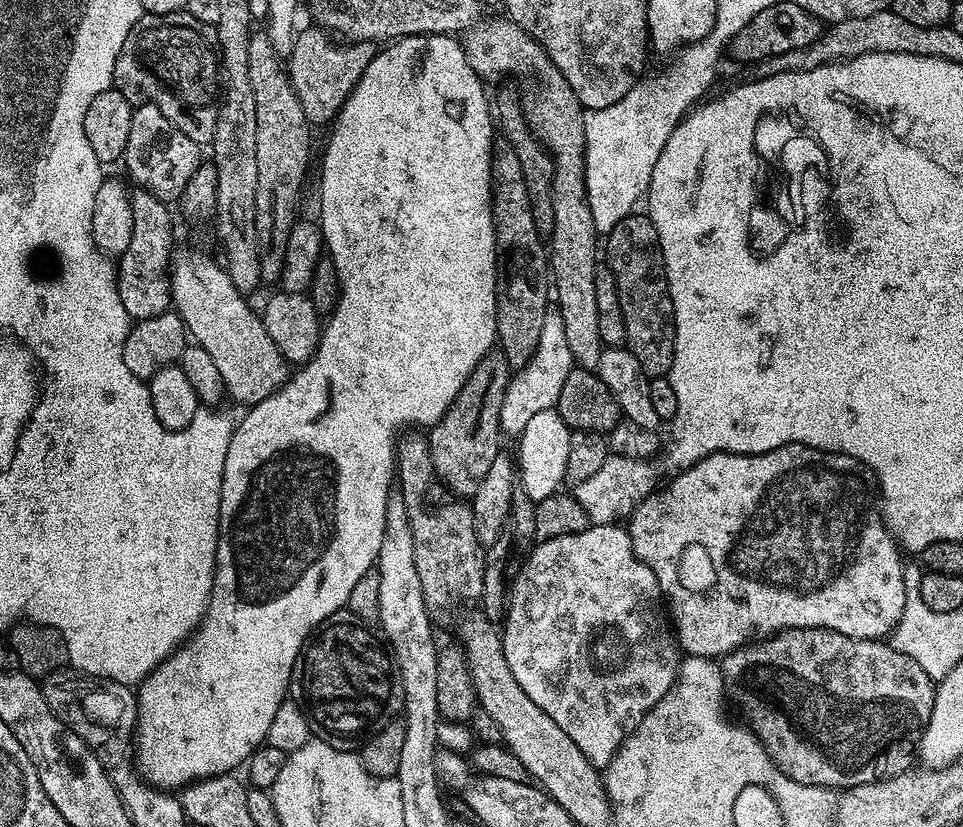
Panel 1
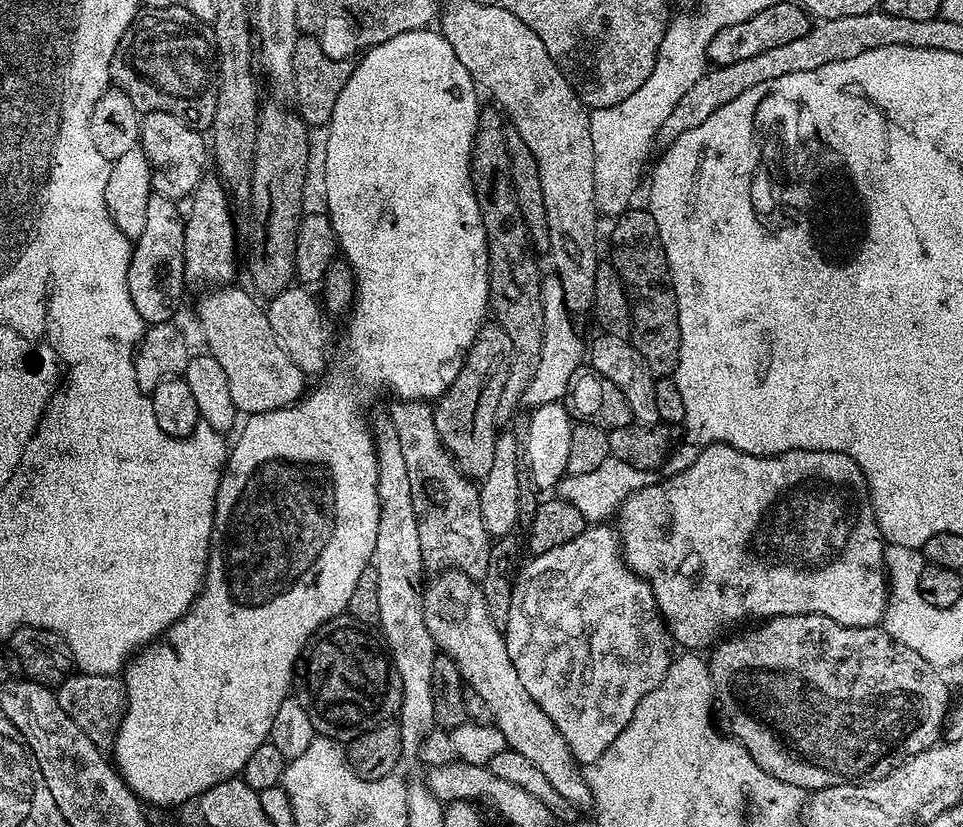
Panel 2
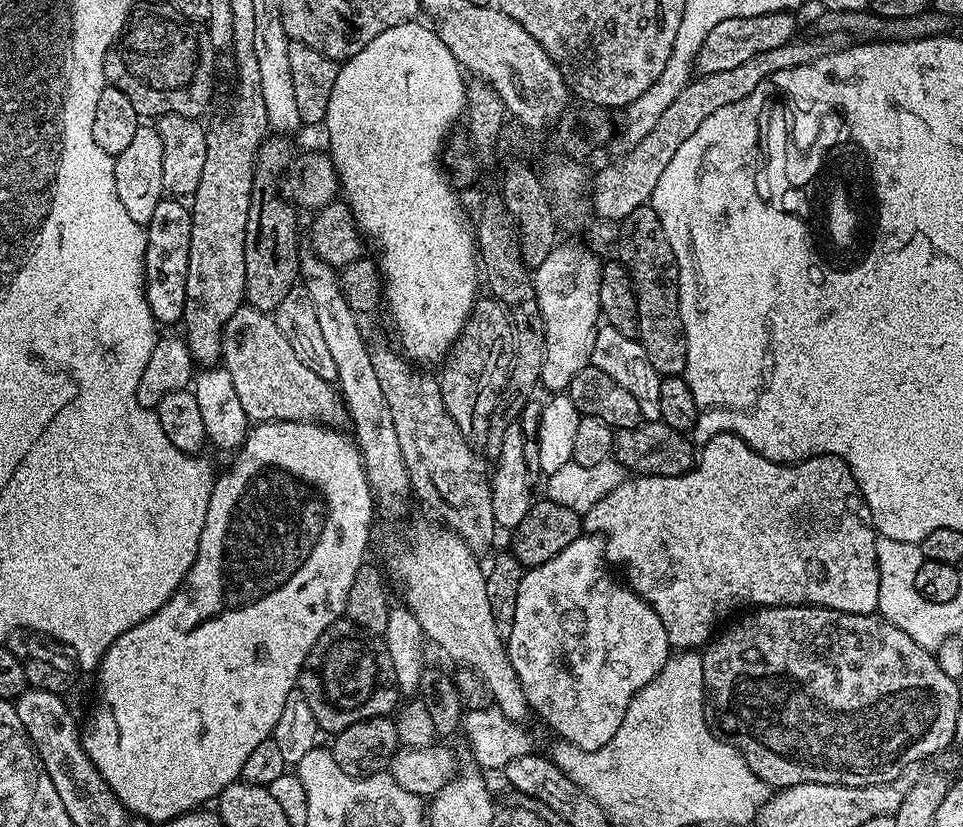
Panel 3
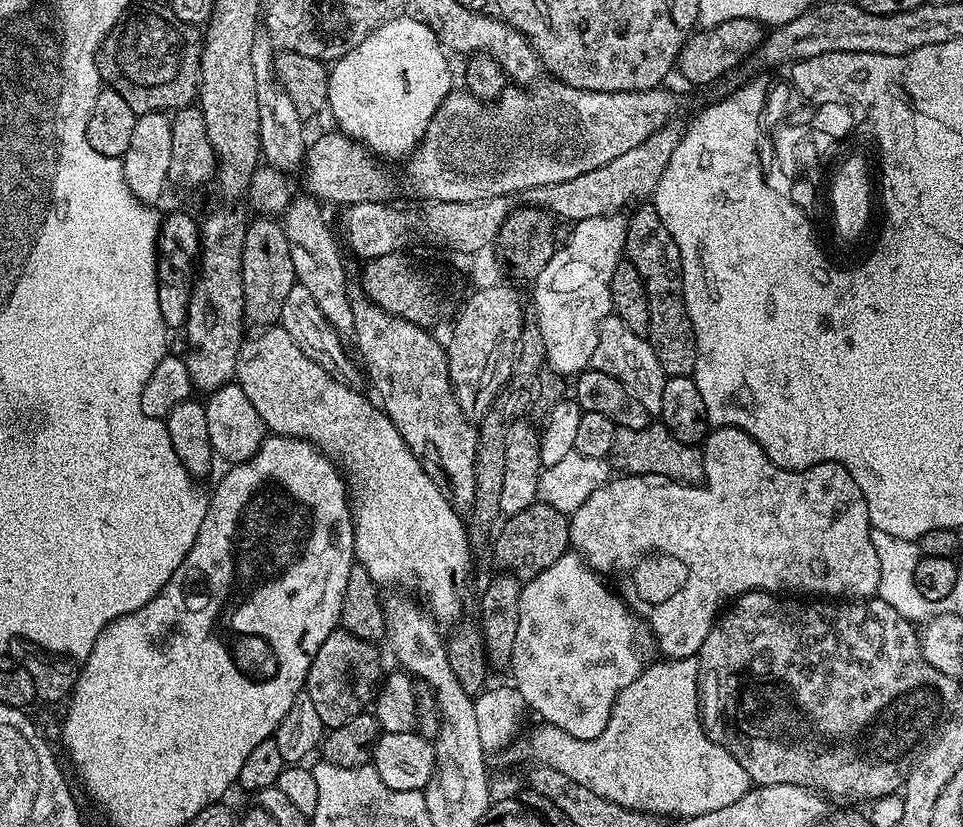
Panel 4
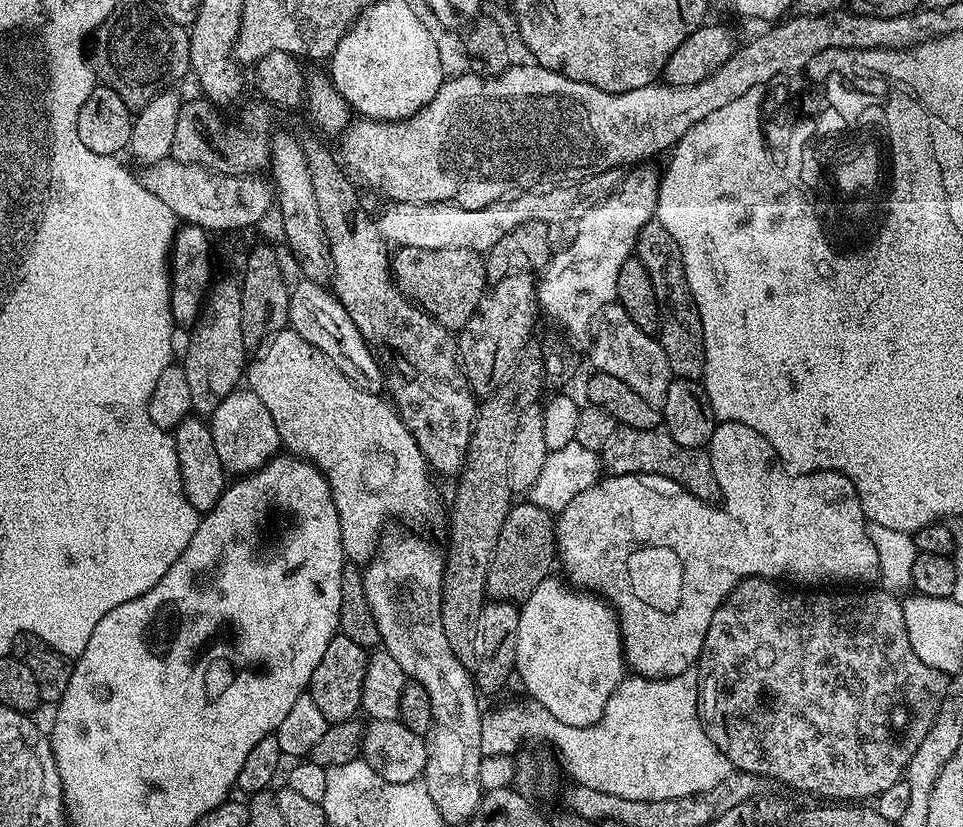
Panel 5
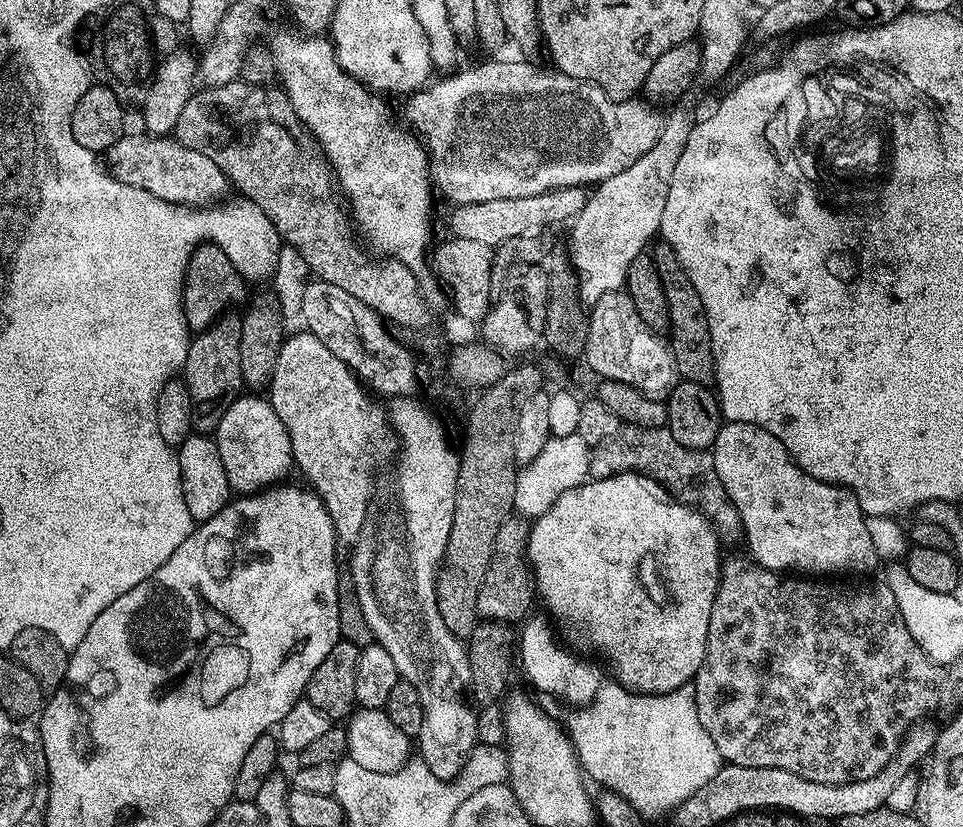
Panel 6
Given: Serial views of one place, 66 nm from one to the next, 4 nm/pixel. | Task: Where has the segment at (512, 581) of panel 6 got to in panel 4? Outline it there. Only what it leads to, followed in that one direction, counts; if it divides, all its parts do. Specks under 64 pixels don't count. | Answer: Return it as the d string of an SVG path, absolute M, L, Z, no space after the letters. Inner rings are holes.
M537 500L503 522L494 544L494 556L502 565L500 567L511 568L521 581L531 580L569 551L571 519L567 513L555 510L548 503Z

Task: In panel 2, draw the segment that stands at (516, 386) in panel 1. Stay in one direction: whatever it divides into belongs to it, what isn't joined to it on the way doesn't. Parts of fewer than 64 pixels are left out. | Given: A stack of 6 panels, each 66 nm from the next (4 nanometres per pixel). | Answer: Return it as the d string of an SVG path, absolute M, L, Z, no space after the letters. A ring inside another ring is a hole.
M555 274L545 275L540 285L542 298L542 314L544 315L544 341L542 354L538 362L538 370L534 370L534 378L530 378L530 386L523 394L523 403L529 409L537 408L543 404L555 404L563 401L567 392L567 383L576 368L581 367L586 356L586 344L580 341L578 333L572 329L573 317L564 304L564 291L560 285L560 278Z

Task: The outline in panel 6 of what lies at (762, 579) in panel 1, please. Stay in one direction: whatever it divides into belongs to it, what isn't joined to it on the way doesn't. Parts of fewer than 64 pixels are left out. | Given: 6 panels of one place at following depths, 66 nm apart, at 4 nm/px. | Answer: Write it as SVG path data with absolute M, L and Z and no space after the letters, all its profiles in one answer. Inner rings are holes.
M733 420L721 423L720 433L714 445L714 455L716 457L716 469L720 472L720 481L723 482L724 488L728 492L728 497L732 500L732 505L738 510L740 522L742 525L743 535L748 535L748 548L752 552L760 552L758 563L762 568L769 568L772 572L783 573L784 568L793 568L796 574L811 574L816 578L840 578L843 572L872 572L878 565L878 557L874 550L874 541L870 538L870 530L866 530L866 517L864 511L860 509L860 503L856 495L838 484L828 484L824 480L814 478L806 474L798 465L788 456L788 451L766 430L762 430L753 424L746 422L734 422ZM617 472L610 478L601 480L592 478L579 484L574 490L566 490L546 514L535 517L528 540L529 563L534 571L535 587L539 595L544 595L548 604L560 616L566 616L585 628L594 638L598 647L608 655L612 668L616 671L615 679L634 693L645 696L666 694L681 688L683 684L692 684L706 654L706 638L710 630L710 610L714 610L714 598L718 594L722 561L720 562L720 540L717 529L707 516L700 511L681 504L675 499L663 500L651 492L649 481L637 476L635 472Z

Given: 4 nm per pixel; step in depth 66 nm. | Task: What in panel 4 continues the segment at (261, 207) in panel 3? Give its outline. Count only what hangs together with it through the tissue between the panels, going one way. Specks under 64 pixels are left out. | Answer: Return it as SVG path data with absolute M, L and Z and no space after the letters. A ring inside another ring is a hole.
M264 214L260 220L252 220L246 230L246 242L242 242L242 290L244 291L244 319L252 326L272 326L279 321L282 306L290 290L296 285L294 261L290 259L290 242L284 233L283 223L271 215Z

